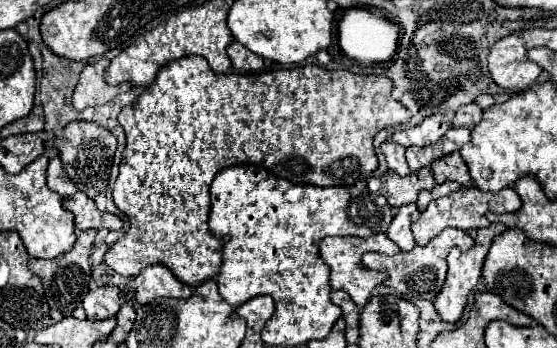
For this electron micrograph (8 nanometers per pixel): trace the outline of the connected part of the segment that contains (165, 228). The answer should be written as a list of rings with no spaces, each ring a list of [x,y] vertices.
[[[183,56],[181,60],[173,60],[165,66],[161,66],[155,82],[131,104],[125,106],[119,114],[119,124],[125,130],[127,136],[127,146],[123,150],[123,160],[119,166],[119,176],[115,180],[113,188],[113,202],[115,206],[127,214],[129,218],[129,230],[107,250],[105,254],[105,264],[119,272],[121,276],[137,276],[141,274],[149,264],[163,264],[167,266],[181,282],[189,286],[199,286],[201,282],[213,278],[219,272],[221,266],[221,240],[215,238],[209,228],[207,228],[207,214],[209,214],[209,186],[215,177],[215,172],[221,168],[229,166],[239,166],[239,164],[255,164],[263,166],[265,170],[273,170],[275,176],[281,176],[289,182],[295,184],[315,184],[315,186],[349,186],[359,180],[361,174],[365,172],[375,172],[377,170],[377,154],[373,148],[373,136],[387,126],[403,124],[411,118],[411,114],[401,106],[397,100],[391,96],[393,82],[387,76],[359,76],[351,74],[349,70],[325,70],[319,66],[299,66],[291,70],[273,70],[267,74],[239,74],[239,72],[229,72],[229,74],[217,74],[209,68],[209,64],[201,56]]]

